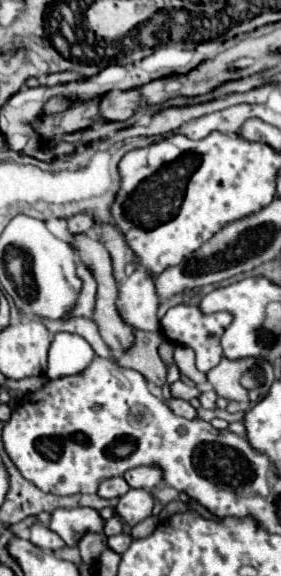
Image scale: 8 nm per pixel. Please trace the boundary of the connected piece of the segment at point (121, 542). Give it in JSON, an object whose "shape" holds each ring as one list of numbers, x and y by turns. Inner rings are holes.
{"shape":[[118,534,118,536,108,538,108,548,112,548,112,552,116,554,122,554,130,546,130,542,132,542,130,534]]}

